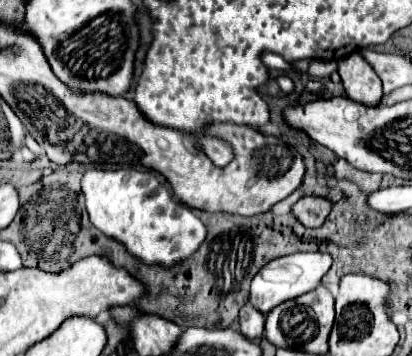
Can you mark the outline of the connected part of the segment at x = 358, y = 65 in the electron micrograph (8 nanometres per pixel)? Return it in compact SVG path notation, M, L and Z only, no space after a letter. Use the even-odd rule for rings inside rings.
M355 52L339 62L341 82L349 98L363 102L365 106L377 106L381 100L381 80L373 68Z

